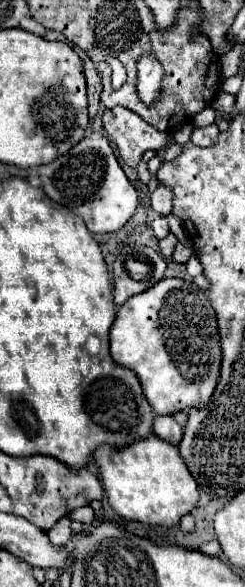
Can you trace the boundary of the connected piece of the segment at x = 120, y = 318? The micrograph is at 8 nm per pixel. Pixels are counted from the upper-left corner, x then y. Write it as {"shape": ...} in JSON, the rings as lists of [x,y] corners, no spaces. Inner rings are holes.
{"shape":[[[161,279],[151,289],[133,295],[117,309],[109,337],[113,361],[135,371],[155,415],[203,407],[211,397],[219,377],[221,347],[215,311],[195,283]]]}

